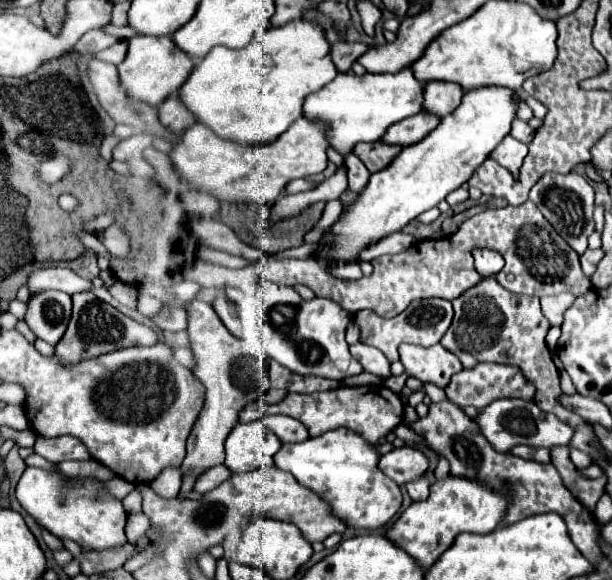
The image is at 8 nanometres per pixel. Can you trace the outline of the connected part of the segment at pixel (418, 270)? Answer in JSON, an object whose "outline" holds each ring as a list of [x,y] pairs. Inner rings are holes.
{"outline":[[[526,200],[520,206],[484,210],[476,214],[474,218],[466,220],[460,226],[460,230],[452,236],[446,236],[440,240],[416,242],[400,254],[380,256],[371,261],[372,276],[360,278],[360,280],[338,280],[332,274],[324,272],[324,268],[318,264],[316,258],[272,260],[272,274],[270,274],[268,260],[256,262],[254,266],[246,270],[252,270],[262,280],[270,280],[270,282],[284,284],[284,286],[306,284],[308,288],[314,290],[316,296],[332,298],[340,302],[340,306],[344,306],[344,310],[352,314],[368,308],[368,310],[374,310],[382,318],[392,318],[400,314],[412,300],[430,298],[430,296],[454,300],[464,290],[472,288],[480,280],[474,268],[474,258],[472,258],[474,248],[492,248],[496,252],[502,252],[506,266],[496,278],[506,290],[512,290],[516,294],[550,296],[550,294],[570,292],[574,296],[580,296],[584,294],[584,290],[592,288],[590,280],[580,270],[578,254],[570,246],[566,246],[566,242],[556,234],[550,222],[542,216],[542,212],[530,200]]]}

